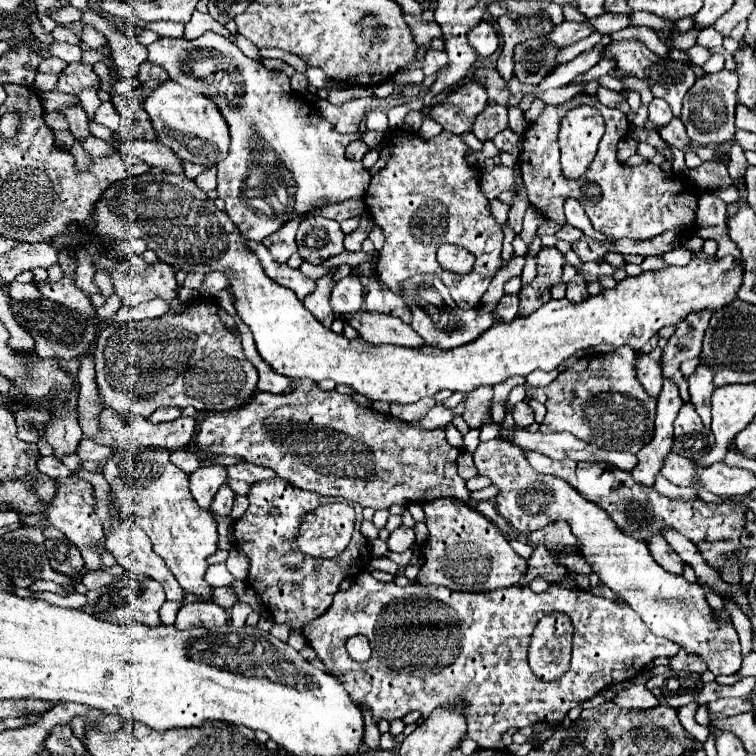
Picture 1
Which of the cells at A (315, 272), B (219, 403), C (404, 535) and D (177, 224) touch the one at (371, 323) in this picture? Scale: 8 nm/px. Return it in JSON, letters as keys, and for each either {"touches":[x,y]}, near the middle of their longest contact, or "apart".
{"A":"apart","B":"apart","C":"apart","D":{"touches":[389,344]}}

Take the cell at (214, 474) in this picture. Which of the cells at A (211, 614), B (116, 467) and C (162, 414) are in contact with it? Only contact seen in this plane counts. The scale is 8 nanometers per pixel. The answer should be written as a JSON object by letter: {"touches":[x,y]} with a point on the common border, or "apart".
{"A":"apart","B":{"touches":[193,497]},"C":"apart"}

